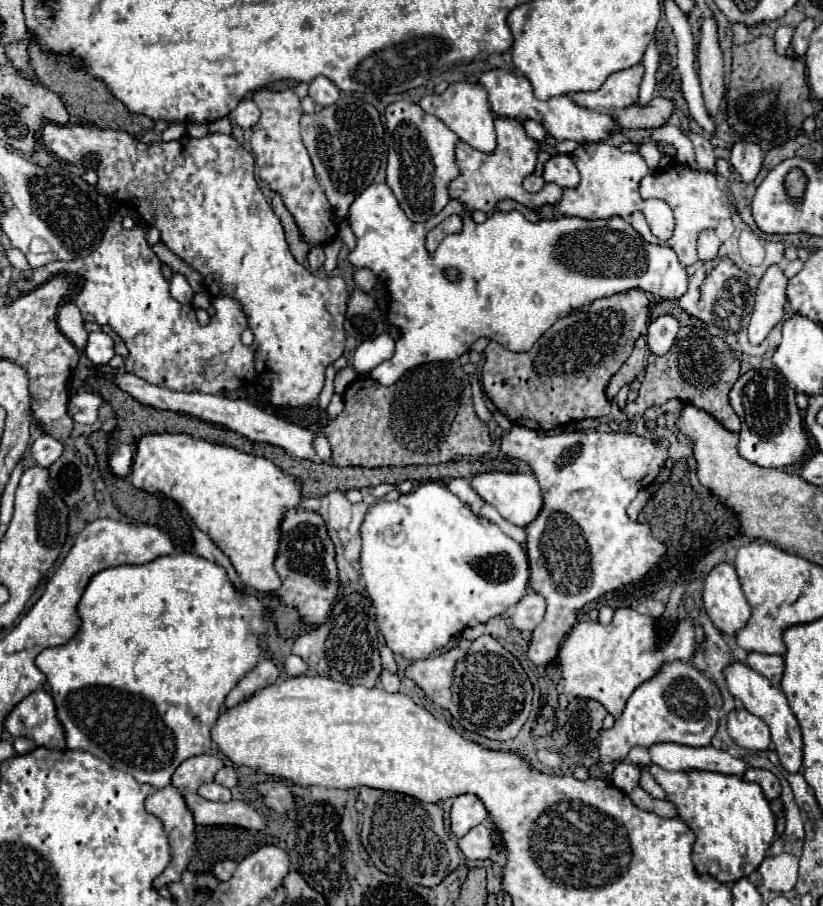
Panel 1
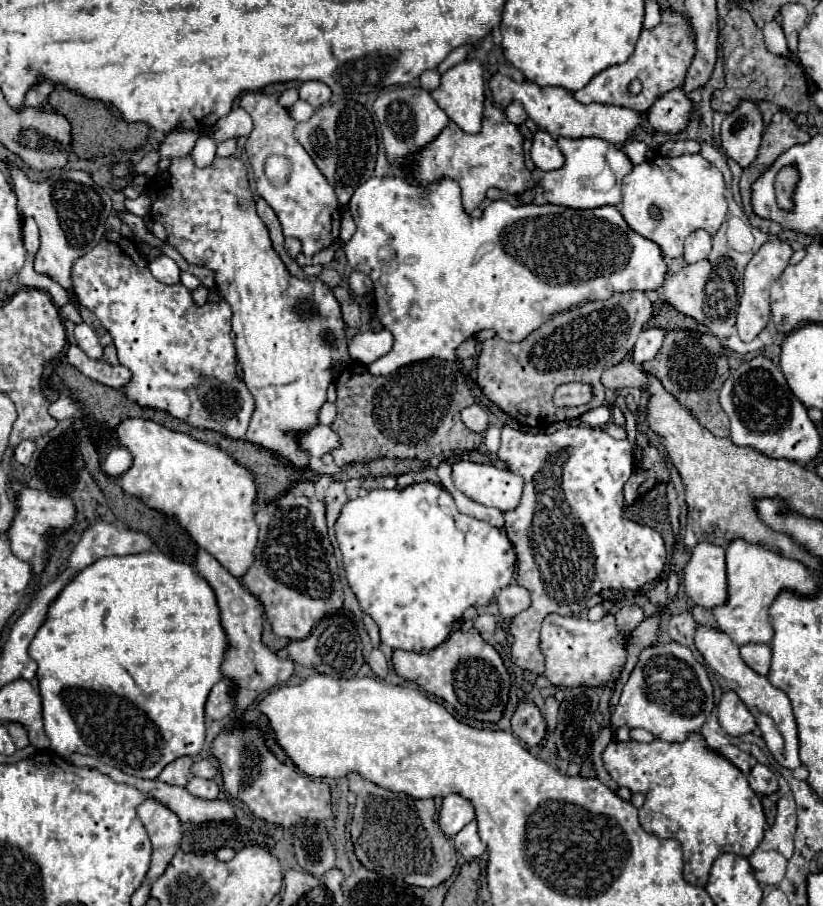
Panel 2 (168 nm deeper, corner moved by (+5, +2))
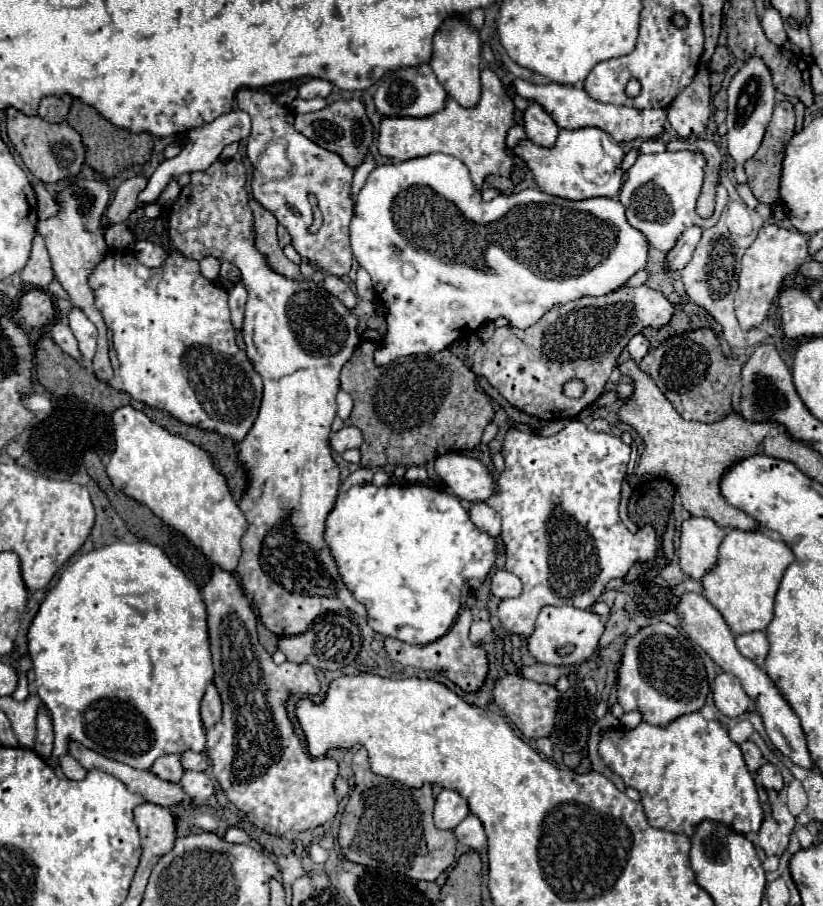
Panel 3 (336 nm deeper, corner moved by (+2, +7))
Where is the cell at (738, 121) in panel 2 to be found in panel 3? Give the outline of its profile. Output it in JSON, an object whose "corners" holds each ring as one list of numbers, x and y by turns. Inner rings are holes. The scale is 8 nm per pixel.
{"corners":[[752,56,748,58,742,68,734,74,730,86,728,86,728,118,726,118,726,126,728,126,728,152,736,162,736,180,738,184,746,184,746,174,744,174,744,160,752,158,754,152,760,148,762,144,762,136,766,132,766,126,772,118,772,110,774,110,774,84,772,84,772,74,768,70,768,66,764,64,762,58]]}

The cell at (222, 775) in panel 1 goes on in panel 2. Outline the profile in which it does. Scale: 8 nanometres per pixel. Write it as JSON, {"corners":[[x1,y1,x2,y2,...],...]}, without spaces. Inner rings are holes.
{"corners":[[199,759,195,765,193,765,193,775,195,777,203,777,203,779,213,779,217,775,217,767,205,759]]}

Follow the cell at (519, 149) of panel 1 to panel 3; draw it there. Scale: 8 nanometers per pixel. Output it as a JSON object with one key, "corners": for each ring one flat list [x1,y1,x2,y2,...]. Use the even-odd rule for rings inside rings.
{"corners":[[482,68,482,94,476,106,464,108,452,96,446,98,446,104,440,112,412,118,412,116,382,116,380,134,378,134,378,152,396,162,404,162,416,156,426,156,428,152,444,152,460,158,472,176,476,188,482,186,484,178,490,174,510,176,514,162,506,148,506,132,514,124,514,104,508,96,500,76,492,68]]}

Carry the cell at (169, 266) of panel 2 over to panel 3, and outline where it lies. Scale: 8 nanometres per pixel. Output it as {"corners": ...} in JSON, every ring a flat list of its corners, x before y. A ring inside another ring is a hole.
{"corners":[[138,240,136,242,136,260,148,268,156,268,166,260,166,252,160,244,154,244,148,240]]}

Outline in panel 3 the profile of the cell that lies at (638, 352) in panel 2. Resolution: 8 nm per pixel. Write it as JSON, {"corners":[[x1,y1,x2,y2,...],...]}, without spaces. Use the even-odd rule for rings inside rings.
{"corners":[[636,334,630,342,628,342,628,346,626,346,626,350,630,352,630,356,632,356,632,360,638,364,644,356,646,356,646,352,648,352,648,340,646,340,646,336,644,334]]}

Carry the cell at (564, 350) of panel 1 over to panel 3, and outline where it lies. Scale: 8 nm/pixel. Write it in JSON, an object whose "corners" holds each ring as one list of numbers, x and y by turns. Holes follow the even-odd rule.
{"corners":[[648,286,618,288,606,296,584,296,564,306,554,306,526,330,514,326,496,328,494,336,476,350,472,370,486,376,512,406,534,418,574,418,604,392,610,370,628,340,646,326,662,328,674,310,676,306,662,292],[568,380,584,382,586,390,580,398,568,398,562,392]]}

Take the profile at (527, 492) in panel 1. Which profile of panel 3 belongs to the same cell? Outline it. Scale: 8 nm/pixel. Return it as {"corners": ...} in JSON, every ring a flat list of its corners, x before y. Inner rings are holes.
{"corners":[[450,452,436,458,434,470,438,478,462,500,484,502,494,492,492,474,476,458]]}

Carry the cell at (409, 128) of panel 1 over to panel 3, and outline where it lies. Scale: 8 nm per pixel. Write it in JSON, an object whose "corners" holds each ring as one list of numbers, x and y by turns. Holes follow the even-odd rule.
{"corners":[[420,64,398,68,386,74,374,96,374,104,382,116,430,116,432,112,440,112,440,108,444,108,446,96,448,94,434,76,430,64]]}

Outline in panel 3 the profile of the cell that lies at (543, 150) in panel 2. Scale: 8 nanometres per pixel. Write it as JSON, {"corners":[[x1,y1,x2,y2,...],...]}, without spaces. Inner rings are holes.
{"corners":[[530,102,528,108,524,110,524,130,532,142,540,146,548,146,556,142,560,128,540,104]]}

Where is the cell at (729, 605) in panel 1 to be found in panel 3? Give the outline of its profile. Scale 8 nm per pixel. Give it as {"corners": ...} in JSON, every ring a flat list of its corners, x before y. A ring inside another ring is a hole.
{"corners":[[688,518,682,522,678,560,684,574,694,580,702,580,704,572,716,564,718,546,724,540,726,530,710,518]]}

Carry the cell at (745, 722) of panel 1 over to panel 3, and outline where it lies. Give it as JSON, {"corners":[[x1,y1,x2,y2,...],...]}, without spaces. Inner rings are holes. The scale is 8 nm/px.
{"corners":[[718,672,712,684,714,704,718,710,730,718,740,716,748,710,748,696,740,686,740,680,728,672]]}

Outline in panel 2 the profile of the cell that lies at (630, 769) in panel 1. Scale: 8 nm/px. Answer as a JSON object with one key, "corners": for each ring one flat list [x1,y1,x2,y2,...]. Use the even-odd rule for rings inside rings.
{"corners":[[691,733,683,743,665,743,655,739,653,743,609,743,603,751,603,763,611,779,619,787,631,789,631,793,645,793,645,805,639,811,641,827,657,837,675,837,683,847,685,879,693,885,705,887,709,883,709,871,717,857,723,853,735,853,749,857,765,837,765,813,759,797,749,787,745,775,725,761,719,753,711,751,699,733]]}

